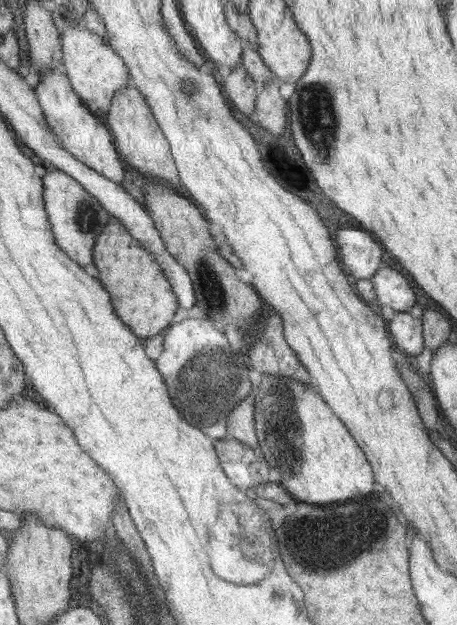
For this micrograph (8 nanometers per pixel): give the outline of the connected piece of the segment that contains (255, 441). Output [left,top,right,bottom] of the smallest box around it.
[227,396,259,450]

